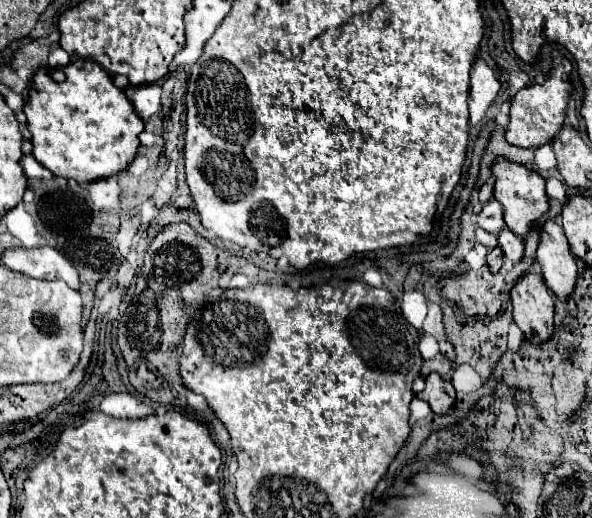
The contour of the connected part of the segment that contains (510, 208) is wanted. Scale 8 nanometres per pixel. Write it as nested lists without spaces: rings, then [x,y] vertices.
[[[497,158],[495,164],[491,166],[491,172],[495,176],[493,196],[503,206],[503,218],[507,228],[513,230],[517,236],[525,236],[531,224],[549,208],[549,198],[545,194],[545,180],[535,170],[509,158]]]

